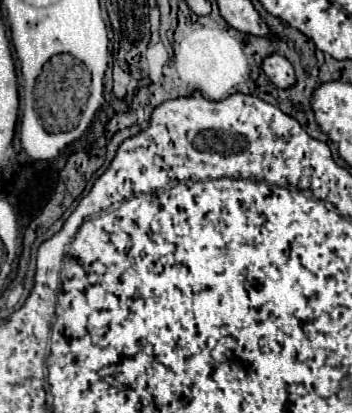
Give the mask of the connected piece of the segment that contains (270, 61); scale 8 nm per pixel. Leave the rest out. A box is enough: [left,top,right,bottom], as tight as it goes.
[263,55,295,89]

